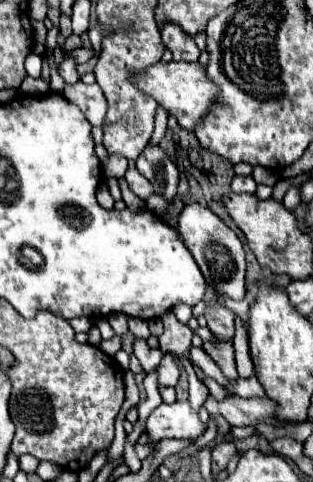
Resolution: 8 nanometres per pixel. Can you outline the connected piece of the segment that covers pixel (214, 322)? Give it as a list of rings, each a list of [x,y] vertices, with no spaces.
[[[207,288],[205,290],[205,302],[207,302],[207,308],[203,312],[203,316],[207,318],[207,326],[209,330],[219,336],[221,340],[233,340],[233,334],[235,334],[235,314],[221,306],[219,304],[219,294],[215,294],[215,290]]]

